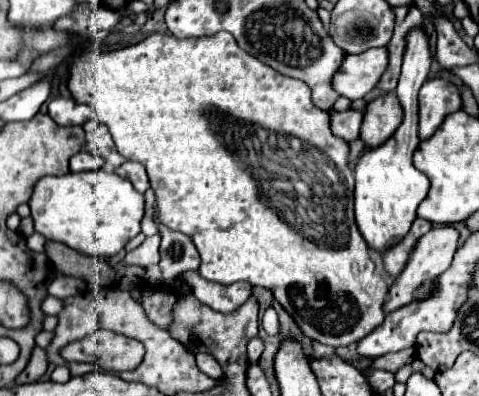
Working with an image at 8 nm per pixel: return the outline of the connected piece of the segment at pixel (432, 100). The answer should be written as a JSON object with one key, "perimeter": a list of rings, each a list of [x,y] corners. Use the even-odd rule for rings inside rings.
{"perimeter":[[[444,78],[426,80],[420,88],[420,140],[430,138],[444,118],[462,108],[462,96],[456,84]]]}

